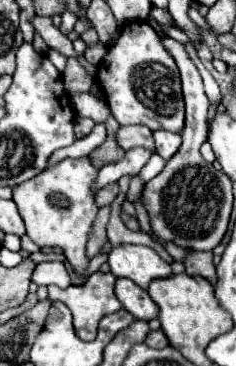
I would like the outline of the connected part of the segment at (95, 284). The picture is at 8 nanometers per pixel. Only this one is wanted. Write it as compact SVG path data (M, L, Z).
M96 271L82 287L70 285L68 289L60 289L50 285L48 297L68 305L76 334L83 341L91 341L96 337L101 318L122 309L114 295L114 283L116 277L112 273Z

